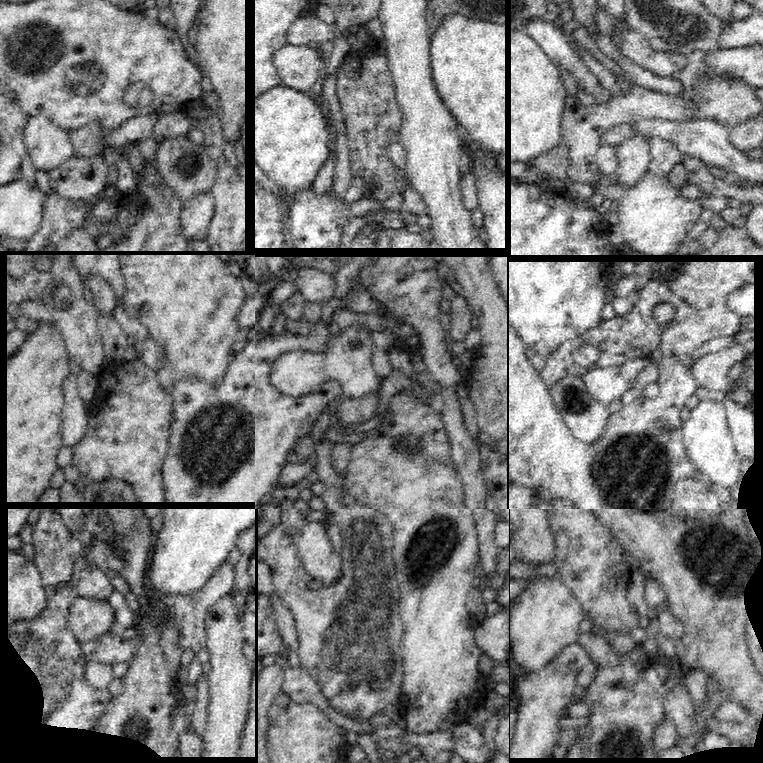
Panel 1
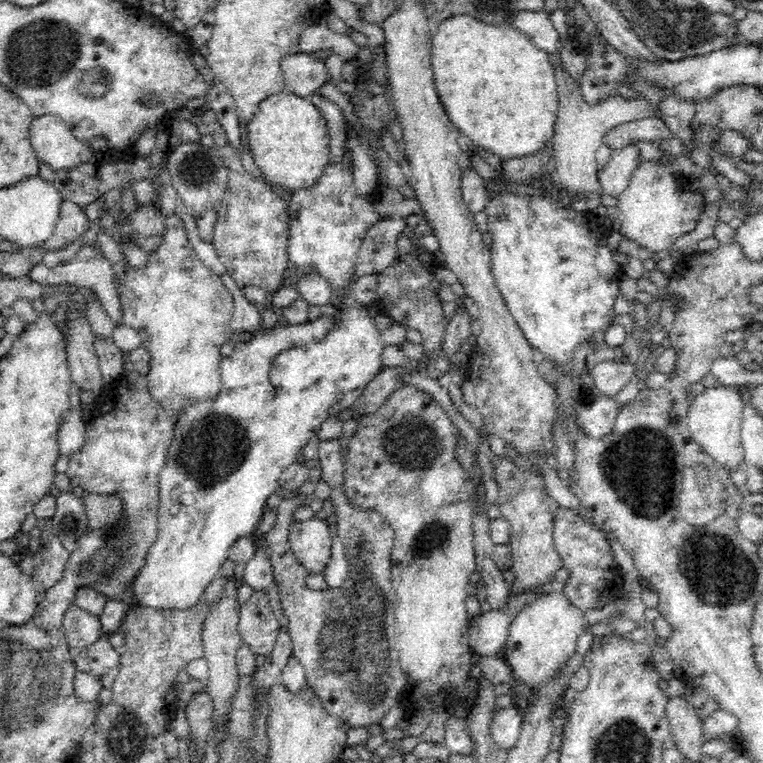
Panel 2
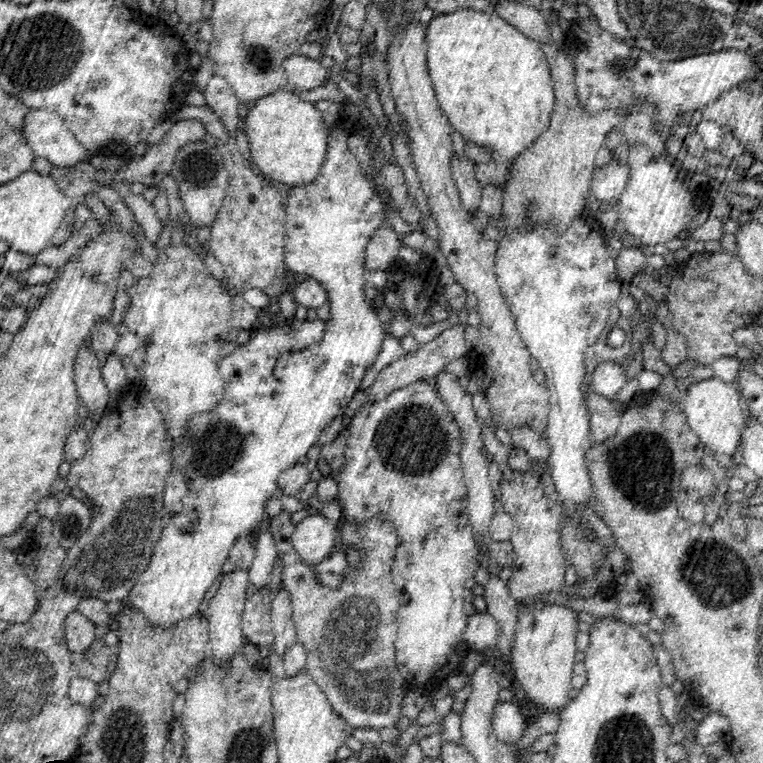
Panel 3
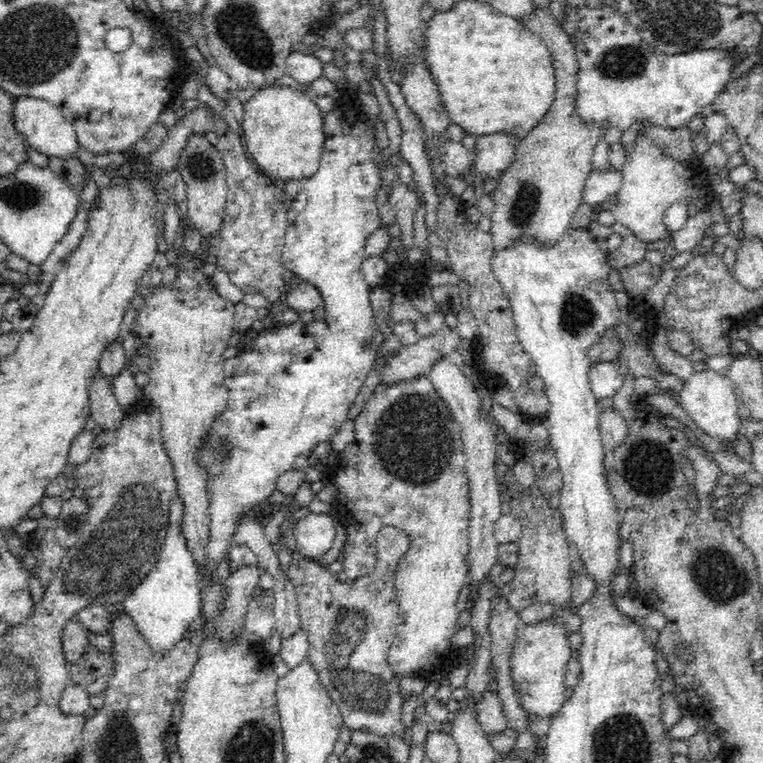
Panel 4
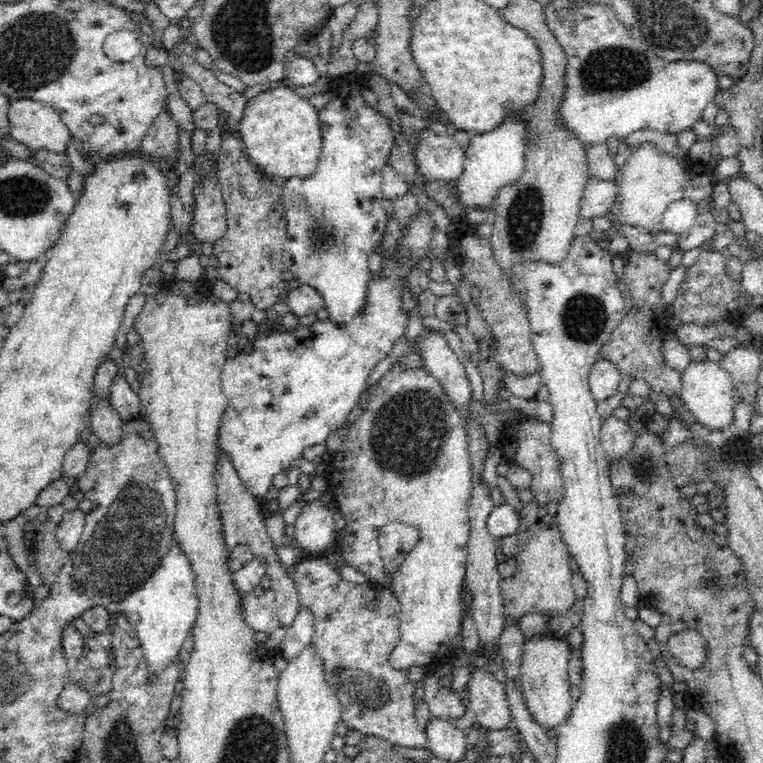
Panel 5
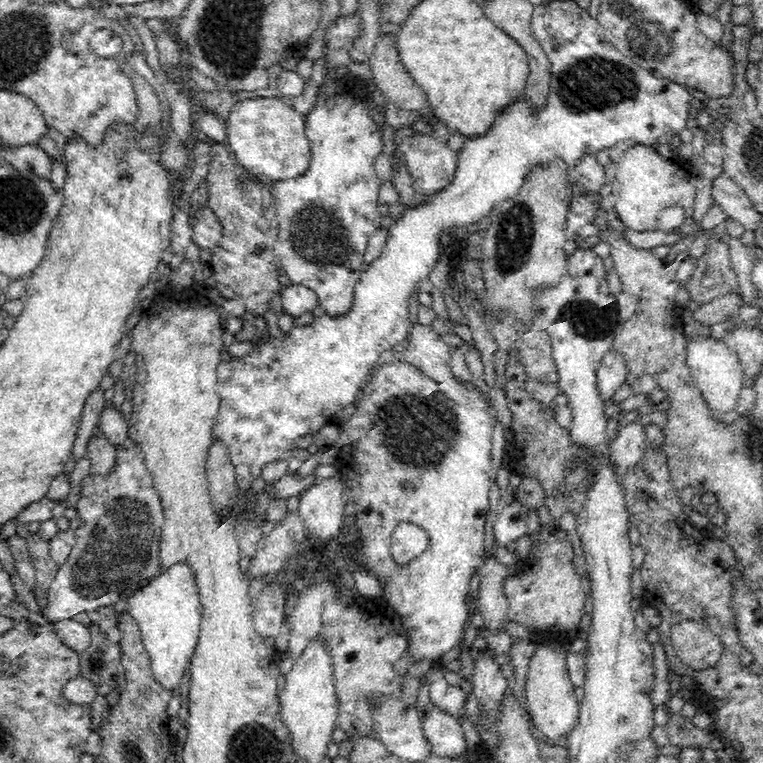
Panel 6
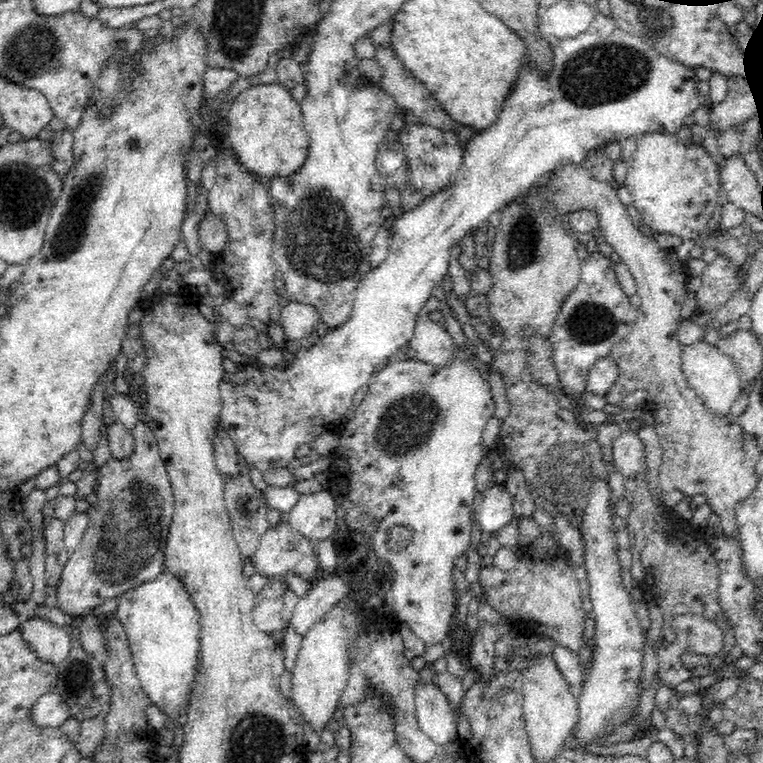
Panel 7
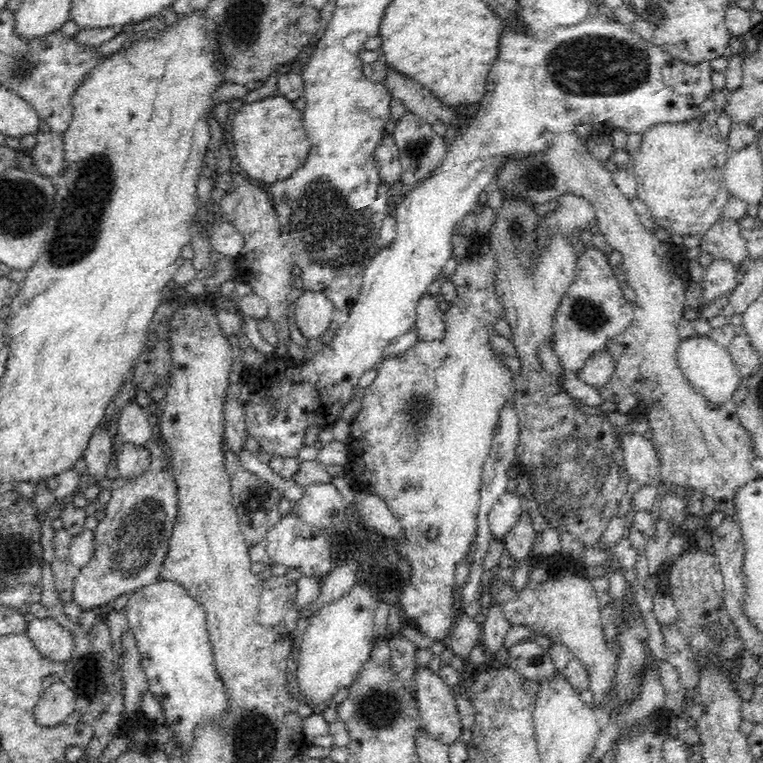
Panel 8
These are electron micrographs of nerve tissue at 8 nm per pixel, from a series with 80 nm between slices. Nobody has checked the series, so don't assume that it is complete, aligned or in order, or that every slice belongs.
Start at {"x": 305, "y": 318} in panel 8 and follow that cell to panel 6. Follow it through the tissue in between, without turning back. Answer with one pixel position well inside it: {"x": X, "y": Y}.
{"x": 298, "y": 300}

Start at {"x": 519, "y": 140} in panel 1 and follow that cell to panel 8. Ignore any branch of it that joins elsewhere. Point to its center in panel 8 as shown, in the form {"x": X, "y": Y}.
{"x": 433, "y": 28}

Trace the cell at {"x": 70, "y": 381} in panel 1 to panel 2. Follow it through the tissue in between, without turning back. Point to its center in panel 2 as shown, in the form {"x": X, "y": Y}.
{"x": 72, "y": 433}

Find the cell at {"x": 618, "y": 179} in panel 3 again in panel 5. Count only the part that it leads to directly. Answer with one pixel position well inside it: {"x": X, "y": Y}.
{"x": 599, "y": 197}

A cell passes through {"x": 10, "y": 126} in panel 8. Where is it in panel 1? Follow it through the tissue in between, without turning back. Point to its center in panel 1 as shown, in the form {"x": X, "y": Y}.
{"x": 50, "y": 147}

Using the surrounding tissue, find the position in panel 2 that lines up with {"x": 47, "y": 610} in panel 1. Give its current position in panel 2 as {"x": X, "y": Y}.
{"x": 39, "y": 617}

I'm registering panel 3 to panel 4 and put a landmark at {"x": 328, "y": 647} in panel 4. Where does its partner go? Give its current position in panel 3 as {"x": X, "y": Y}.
{"x": 328, "y": 646}

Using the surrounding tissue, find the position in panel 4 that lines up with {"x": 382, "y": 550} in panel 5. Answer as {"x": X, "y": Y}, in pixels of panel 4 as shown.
{"x": 384, "y": 554}

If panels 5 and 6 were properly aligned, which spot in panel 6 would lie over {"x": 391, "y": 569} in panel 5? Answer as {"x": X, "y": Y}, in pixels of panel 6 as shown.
{"x": 399, "y": 570}

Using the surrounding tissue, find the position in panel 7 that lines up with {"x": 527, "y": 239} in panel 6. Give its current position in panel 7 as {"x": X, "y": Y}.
{"x": 539, "y": 236}

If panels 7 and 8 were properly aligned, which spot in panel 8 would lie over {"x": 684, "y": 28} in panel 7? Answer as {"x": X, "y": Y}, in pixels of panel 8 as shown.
{"x": 689, "y": 28}

